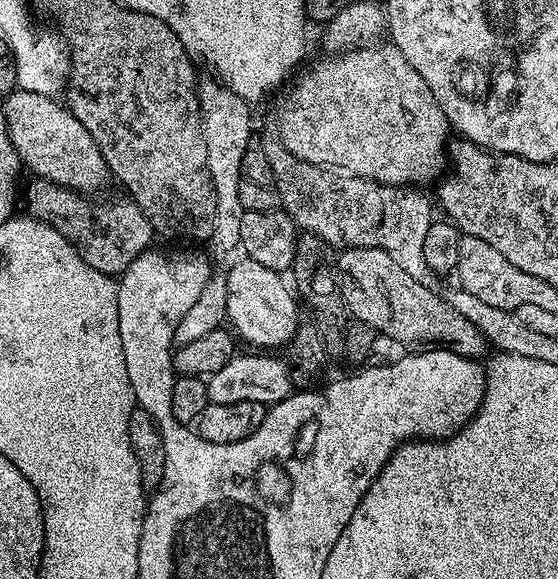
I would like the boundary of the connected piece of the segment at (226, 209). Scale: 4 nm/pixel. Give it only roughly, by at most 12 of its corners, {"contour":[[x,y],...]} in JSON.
{"contour":[[201,82],[200,120],[216,216],[216,255],[240,246],[242,153],[253,142],[249,104]]}

